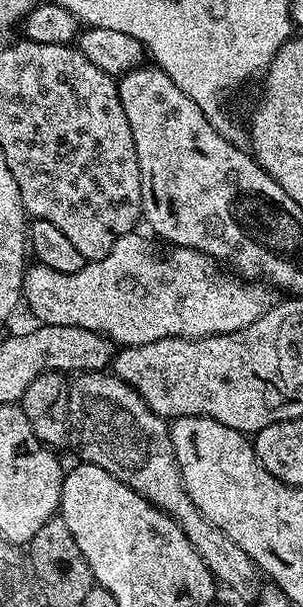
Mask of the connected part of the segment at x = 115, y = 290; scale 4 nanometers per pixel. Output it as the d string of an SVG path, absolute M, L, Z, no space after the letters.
M139 231L121 235L117 243L99 261L84 264L81 271L62 273L38 263L28 264L23 274L23 301L31 308L36 322L45 325L85 327L97 331L119 347L157 343L166 337L212 337L222 333L241 331L249 323L257 323L276 304L272 290L261 283L248 283L238 276L225 277L215 273L212 258L195 249L179 249L175 257L158 257L147 246Z

